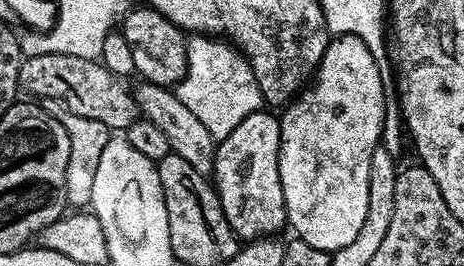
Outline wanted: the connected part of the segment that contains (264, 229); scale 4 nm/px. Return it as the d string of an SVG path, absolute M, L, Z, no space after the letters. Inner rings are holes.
M262 108L251 112L247 120L239 120L235 132L231 132L217 142L217 155L213 158L212 177L215 179L215 189L223 216L227 216L233 233L241 240L256 240L276 235L276 230L285 230L285 201L283 200L283 184L279 180L279 148L281 147L281 119L276 113Z

